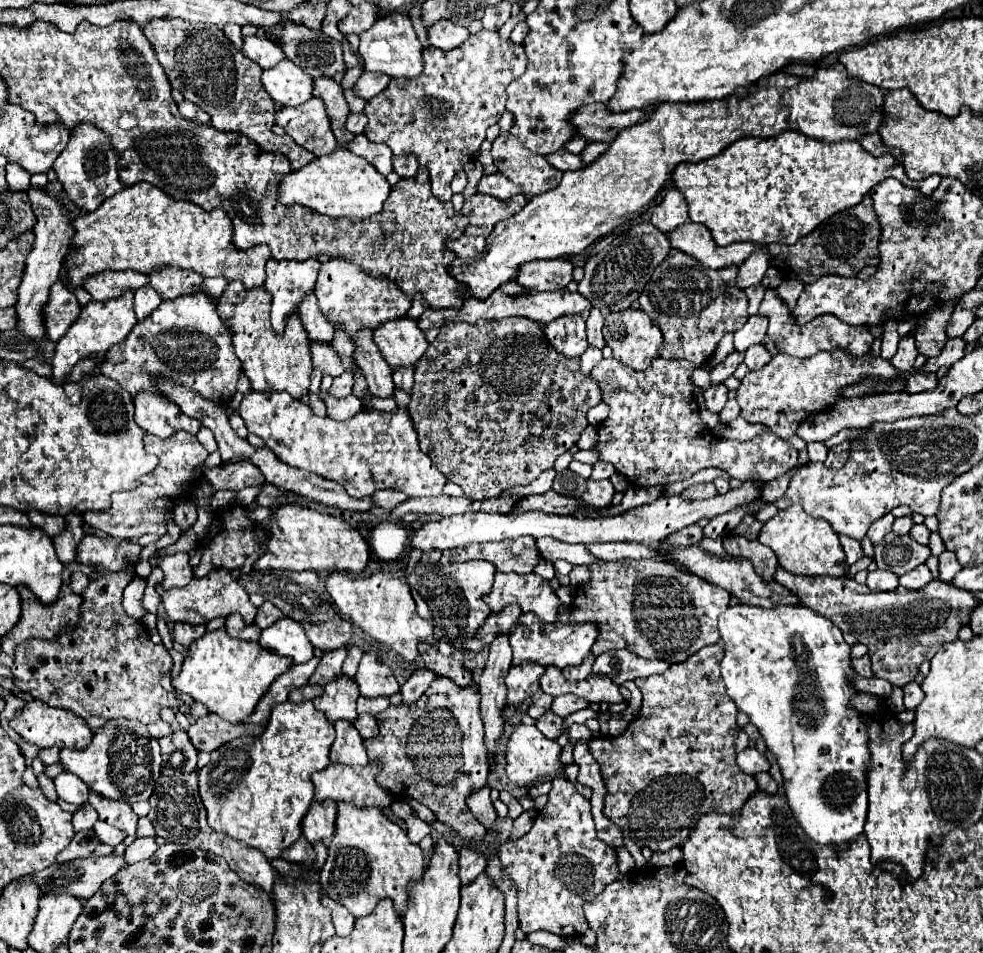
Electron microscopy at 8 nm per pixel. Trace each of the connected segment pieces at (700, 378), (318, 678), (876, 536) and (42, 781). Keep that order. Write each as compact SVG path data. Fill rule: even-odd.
M704 364L704 366L700 366L700 368L696 368L694 370L694 384L698 384L700 388L708 388L710 386L710 382L708 382L708 372L712 370L712 366L710 364Z
M338 648L338 650L332 650L332 652L324 652L322 654L322 660L320 660L320 666L318 670L310 676L310 686L318 684L318 686L326 686L328 682L336 680L336 676L342 674L342 662L346 658L346 650L344 648Z
M886 514L886 516L882 516L882 518L878 518L870 528L868 528L868 538L870 538L870 542L876 546L876 544L880 544L882 540L884 540L884 536L890 532L890 528L892 528L892 522L894 522L894 516L892 514Z
M44 773L39 774L37 776L37 779L39 781L40 788L43 791L43 793L46 795L46 797L49 800L56 802L58 799L58 796L56 793L53 780L48 780L50 778L48 778Z

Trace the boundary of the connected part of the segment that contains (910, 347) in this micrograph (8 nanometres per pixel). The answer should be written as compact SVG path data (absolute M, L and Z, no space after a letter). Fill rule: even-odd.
M904 336L898 344L898 352L894 358L890 358L892 366L898 370L898 372L906 372L914 366L914 358L916 358L918 350L914 346L914 338L912 336Z

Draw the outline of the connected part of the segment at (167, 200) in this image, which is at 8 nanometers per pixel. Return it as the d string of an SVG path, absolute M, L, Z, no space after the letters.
M138 182L136 186L124 188L122 192L104 200L98 210L80 214L72 222L72 226L74 226L74 236L72 236L68 256L64 260L64 268L66 268L66 276L68 276L66 288L72 292L76 288L84 288L86 278L100 274L104 270L136 270L136 272L148 274L160 266L178 266L178 268L194 270L194 272L202 274L204 278L222 276L230 282L240 280L248 288L262 286L264 278L266 278L264 266L270 258L268 246L260 244L260 246L254 246L248 250L236 250L232 246L232 222L230 222L228 214L224 214L224 210L216 208L216 210L208 212L192 202L174 200L166 192L162 192L160 188L154 188L148 182Z

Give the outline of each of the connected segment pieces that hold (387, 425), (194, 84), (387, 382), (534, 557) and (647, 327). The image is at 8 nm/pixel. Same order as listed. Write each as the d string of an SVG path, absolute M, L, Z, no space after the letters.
M250 392L240 404L246 428L260 436L266 446L288 466L324 476L344 486L354 496L370 496L374 490L390 488L408 496L438 496L446 478L420 450L418 434L408 410L394 412L362 410L346 422L316 416L310 406L294 400L288 392Z
M180 18L178 20L154 20L144 28L144 36L150 40L150 44L154 48L154 54L158 58L158 62L162 64L172 88L178 88L184 94L186 100L194 102L206 114L210 114L212 126L216 130L246 134L246 138L256 142L262 150L284 154L290 160L292 170L298 170L298 168L306 166L308 162L316 160L316 156L312 152L298 146L290 136L276 136L272 132L272 126L274 126L274 102L268 96L268 92L264 92L264 86L260 82L262 68L256 66L256 62L252 62L250 58L246 58L238 48L234 48L232 42L224 36L222 28L218 28L218 26L194 28L194 26L190 26L188 22L184 22Z
M370 330L358 334L358 350L354 350L354 358L366 376L368 390L378 398L392 398L394 396L392 368L384 362L382 354L372 342Z
M516 538L504 542L484 542L472 544L458 550L450 550L442 554L442 564L456 564L468 560L488 560L496 566L496 572L516 572L516 574L530 574L542 560L540 552L532 538Z
M626 308L620 312L612 312L604 320L604 340L612 348L614 358L634 370L646 370L654 358L658 358L662 346L660 328L642 312L634 308Z

